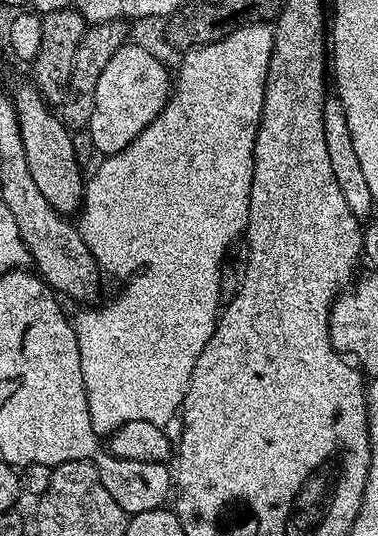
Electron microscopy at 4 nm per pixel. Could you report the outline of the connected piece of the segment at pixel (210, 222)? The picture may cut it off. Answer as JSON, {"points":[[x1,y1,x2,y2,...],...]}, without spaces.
{"points":[[245,24,243,28,232,30,224,38,211,44,202,44,199,48,189,49,172,80,170,100,162,107,160,114,140,133,128,147,116,154,103,159,100,170,88,177,82,194,82,207,76,220,78,232,84,238,88,250,94,256,99,269,107,277,126,276,126,285,115,300,107,302,103,308,94,308,86,312,80,322,74,324,76,342,80,346,80,370,84,374,84,390,88,398,88,414,92,418,94,431,99,434,109,434,116,431,124,422,167,422,179,415,184,398,188,394,188,386,192,378,192,366,196,366,196,358,208,346,208,338,212,338,214,327,218,324,220,303,218,304,218,288,224,284,224,261,227,259,226,247,234,239,241,237,246,231,248,222,248,206,250,191,254,177,254,147,256,134,260,126,260,118,264,110,264,90,268,78,268,62,270,51,274,45,274,25]]}

